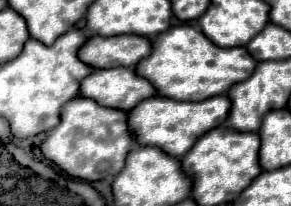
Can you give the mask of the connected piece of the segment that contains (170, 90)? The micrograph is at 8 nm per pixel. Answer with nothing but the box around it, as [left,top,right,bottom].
[136,24,256,100]

